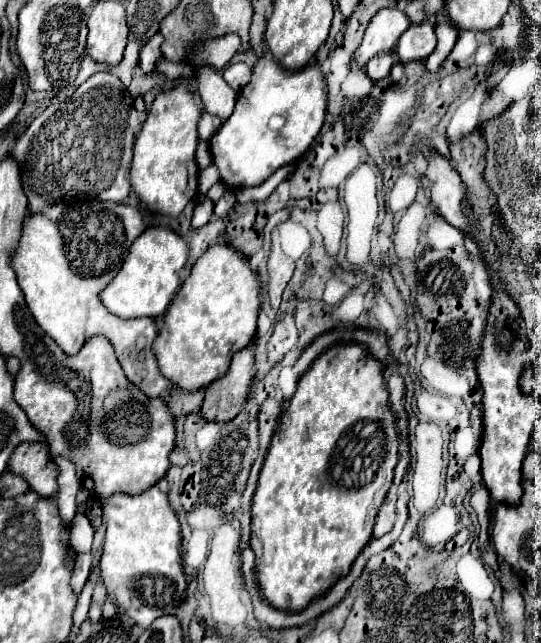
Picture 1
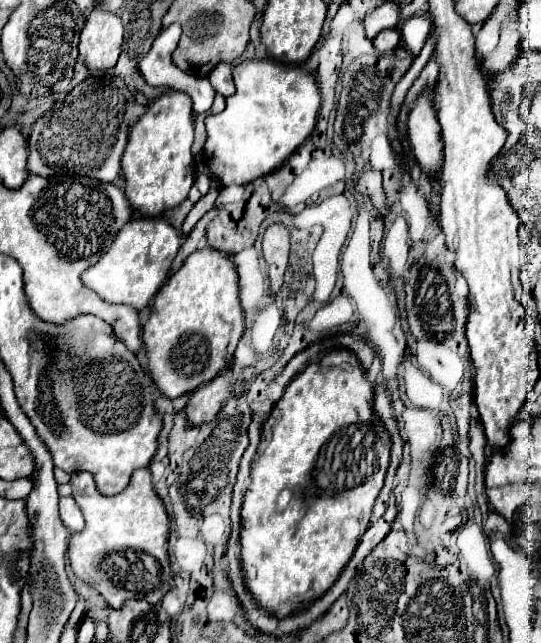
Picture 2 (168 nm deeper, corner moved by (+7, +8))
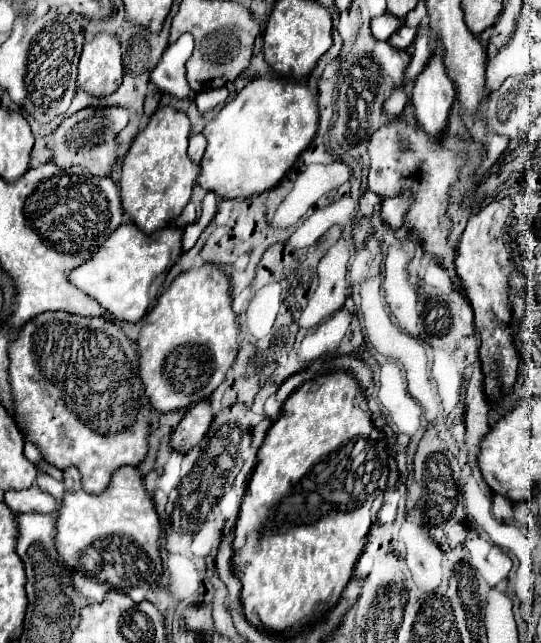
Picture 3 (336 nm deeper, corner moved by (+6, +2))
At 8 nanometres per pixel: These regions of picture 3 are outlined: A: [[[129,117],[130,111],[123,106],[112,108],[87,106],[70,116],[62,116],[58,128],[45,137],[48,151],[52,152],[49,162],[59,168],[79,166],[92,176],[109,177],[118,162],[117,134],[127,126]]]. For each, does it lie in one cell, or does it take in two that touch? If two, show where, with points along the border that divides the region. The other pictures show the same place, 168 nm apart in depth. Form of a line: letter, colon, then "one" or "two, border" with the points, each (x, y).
A: one

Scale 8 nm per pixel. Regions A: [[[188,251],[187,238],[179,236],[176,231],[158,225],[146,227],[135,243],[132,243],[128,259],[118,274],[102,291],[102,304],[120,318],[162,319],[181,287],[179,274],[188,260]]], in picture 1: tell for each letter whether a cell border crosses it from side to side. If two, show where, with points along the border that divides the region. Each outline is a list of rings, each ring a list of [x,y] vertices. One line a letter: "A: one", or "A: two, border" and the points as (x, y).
A: one

